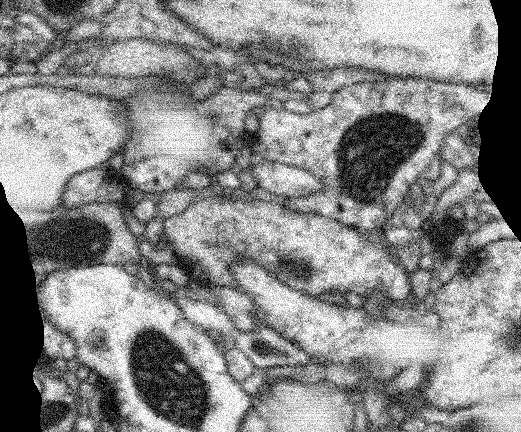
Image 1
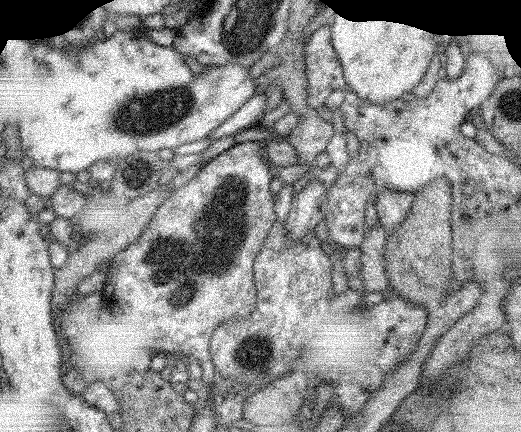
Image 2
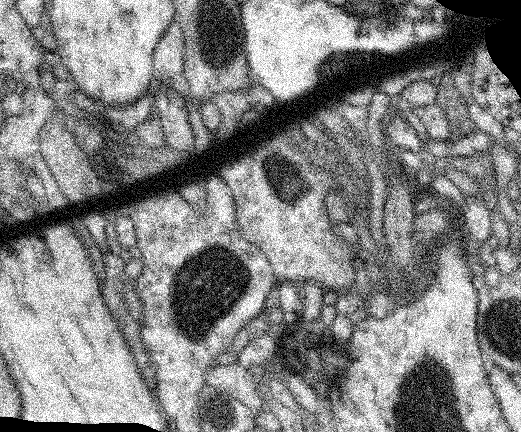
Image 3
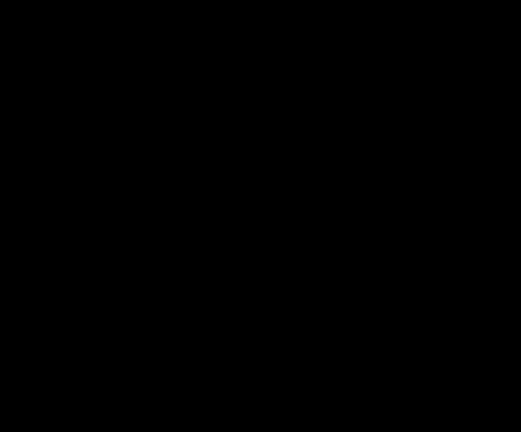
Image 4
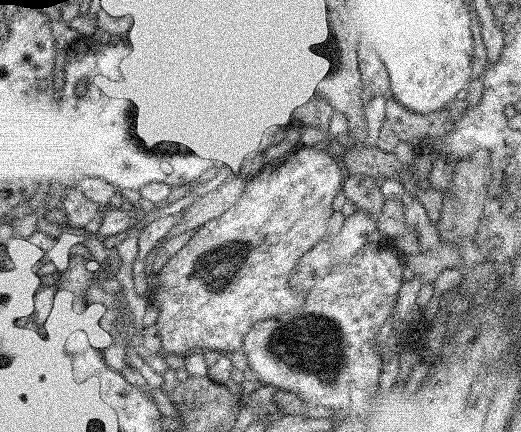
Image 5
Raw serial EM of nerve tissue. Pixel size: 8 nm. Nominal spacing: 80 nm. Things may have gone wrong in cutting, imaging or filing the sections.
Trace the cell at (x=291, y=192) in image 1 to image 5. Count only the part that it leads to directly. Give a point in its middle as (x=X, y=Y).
(x=355, y=232)

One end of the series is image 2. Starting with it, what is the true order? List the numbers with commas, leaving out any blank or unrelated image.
2, 5, 3, 1

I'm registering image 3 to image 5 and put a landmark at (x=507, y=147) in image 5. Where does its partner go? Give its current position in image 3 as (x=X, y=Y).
(x=22, y=132)

